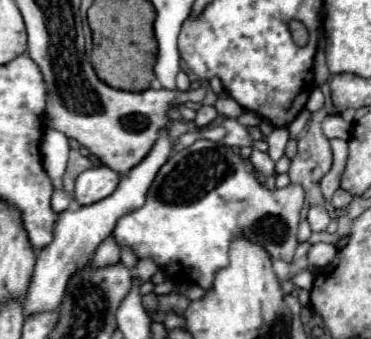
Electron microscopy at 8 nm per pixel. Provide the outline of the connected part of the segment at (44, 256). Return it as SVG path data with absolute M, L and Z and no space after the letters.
M163 130L157 144L153 146L153 150L145 156L145 160L141 164L137 164L129 172L129 176L121 178L117 190L111 196L107 196L95 204L81 206L77 210L65 210L59 214L59 218L55 220L55 226L53 226L51 244L37 252L35 270L33 270L29 288L25 292L25 300L23 300L25 316L35 316L41 312L57 310L57 306L61 304L61 296L65 294L65 284L67 284L69 276L73 274L73 268L81 268L81 264L85 264L85 260L89 260L89 256L93 256L97 246L113 232L117 220L125 212L131 212L133 208L141 208L141 204L145 204L145 194L147 194L155 174L173 154L173 142L175 140L169 138L169 134Z

